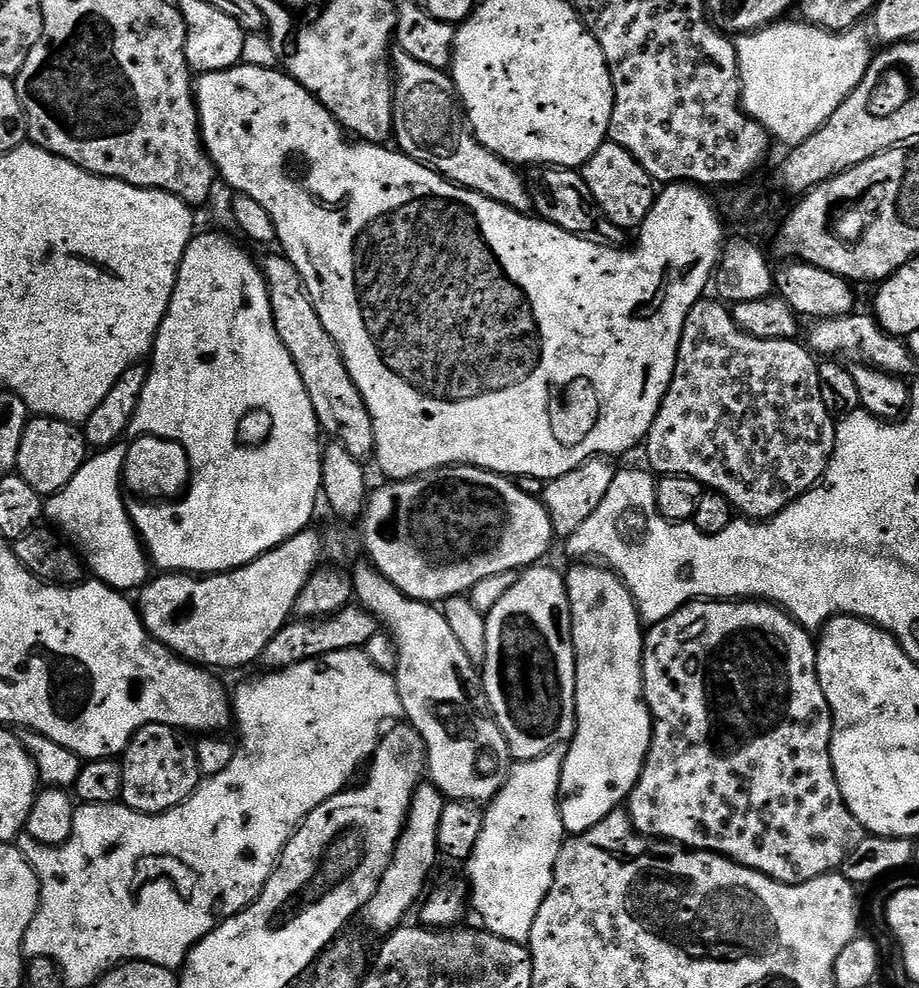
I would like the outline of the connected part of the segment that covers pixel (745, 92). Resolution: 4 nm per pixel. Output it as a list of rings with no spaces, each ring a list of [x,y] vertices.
[[[773,22],[765,27],[757,28],[751,32],[746,32],[735,37],[734,43],[736,45],[736,56],[740,59],[740,107],[744,109],[744,113],[747,114],[751,120],[757,120],[759,124],[761,124],[766,131],[768,131],[769,137],[773,141],[781,140],[782,143],[788,144],[787,146],[795,146],[797,144],[802,143],[806,138],[810,138],[810,134],[814,134],[821,128],[825,122],[830,118],[830,114],[834,114],[834,110],[838,110],[838,106],[842,106],[842,102],[850,95],[854,89],[858,86],[858,82],[862,82],[862,78],[866,74],[866,70],[869,66],[872,65],[872,58],[874,55],[874,47],[872,48],[873,41],[870,39],[868,41],[868,36],[864,32],[860,32],[861,30],[849,30],[845,33],[843,32],[827,32],[825,28],[816,28],[813,24],[809,24],[807,22],[799,22],[800,24],[784,24],[788,22]]]

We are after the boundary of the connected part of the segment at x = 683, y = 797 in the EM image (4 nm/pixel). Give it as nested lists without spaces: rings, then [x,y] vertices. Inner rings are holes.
[[[741,598],[738,600],[694,600],[683,604],[670,618],[662,622],[651,625],[647,629],[644,638],[644,661],[642,662],[642,678],[644,679],[644,700],[648,704],[648,709],[652,712],[652,745],[648,751],[648,757],[644,763],[642,774],[634,786],[634,790],[626,801],[626,811],[632,819],[632,826],[641,836],[655,838],[657,840],[667,840],[674,844],[679,844],[689,850],[698,852],[716,852],[720,856],[729,856],[734,862],[738,862],[747,868],[758,870],[766,874],[772,880],[777,880],[783,884],[801,884],[807,880],[813,880],[819,876],[826,876],[835,873],[843,865],[846,853],[853,844],[860,840],[860,828],[856,827],[856,820],[852,820],[852,811],[846,806],[842,798],[842,790],[836,781],[836,771],[832,769],[832,711],[826,702],[826,694],[822,694],[822,686],[818,682],[818,670],[816,669],[816,645],[813,633],[797,624],[791,616],[782,608],[776,607],[755,598]]]

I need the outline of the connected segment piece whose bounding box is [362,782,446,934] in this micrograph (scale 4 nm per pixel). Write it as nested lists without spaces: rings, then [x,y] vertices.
[[[421,782],[417,786],[390,866],[386,866],[386,874],[382,874],[382,882],[378,882],[378,890],[370,898],[367,906],[362,909],[364,924],[370,931],[381,932],[381,934],[396,931],[407,921],[404,919],[407,918],[408,911],[412,907],[415,909],[421,903],[425,895],[424,883],[427,882],[428,875],[431,874],[432,867],[440,856],[438,826],[442,822],[445,805],[445,796],[431,782]]]

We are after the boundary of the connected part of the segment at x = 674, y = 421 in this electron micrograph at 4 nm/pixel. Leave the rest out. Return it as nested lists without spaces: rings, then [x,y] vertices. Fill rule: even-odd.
[[[701,298],[690,310],[684,323],[682,338],[678,346],[678,358],[674,366],[674,378],[662,398],[662,406],[648,431],[646,449],[651,471],[660,476],[685,476],[703,484],[705,489],[722,494],[731,502],[733,509],[741,517],[756,522],[767,522],[777,516],[786,506],[790,506],[800,496],[805,496],[811,488],[819,484],[828,469],[832,451],[836,445],[837,421],[826,410],[820,389],[820,364],[817,357],[803,343],[796,340],[763,340],[746,334],[732,318],[732,313],[719,299]]]

